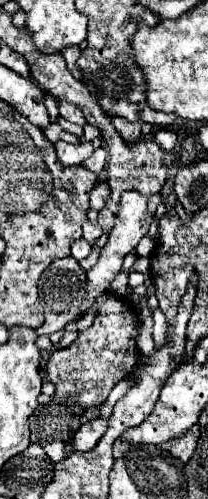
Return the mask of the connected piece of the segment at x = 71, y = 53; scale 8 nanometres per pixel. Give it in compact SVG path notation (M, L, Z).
M79 46L63 48L63 56L65 56L65 60L67 60L67 68L73 72L73 76L81 80L81 72L79 72L79 68L77 68L77 64L75 64L77 58L81 56L81 48L79 48Z

